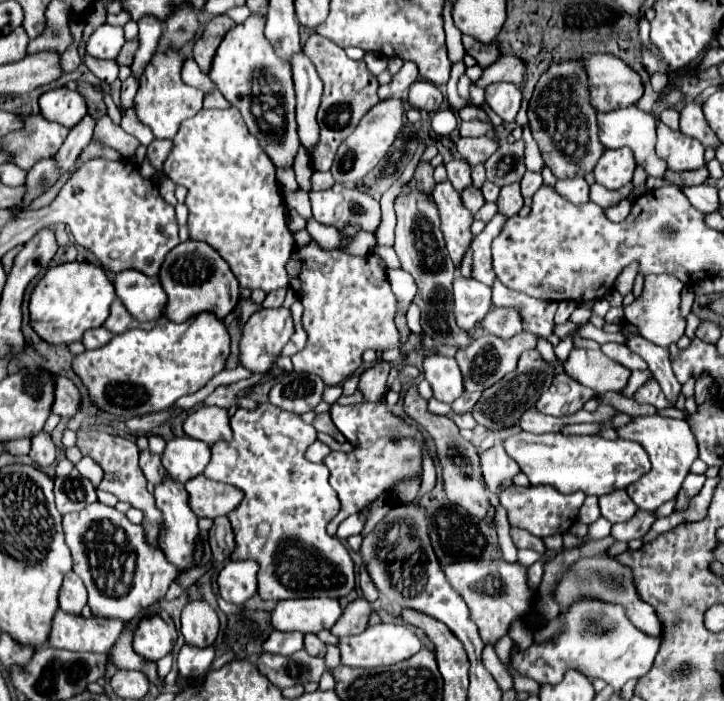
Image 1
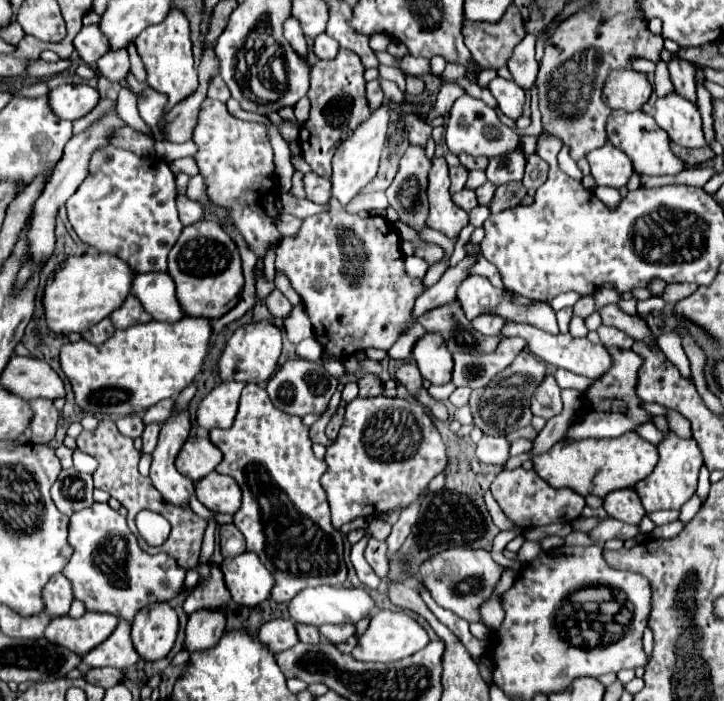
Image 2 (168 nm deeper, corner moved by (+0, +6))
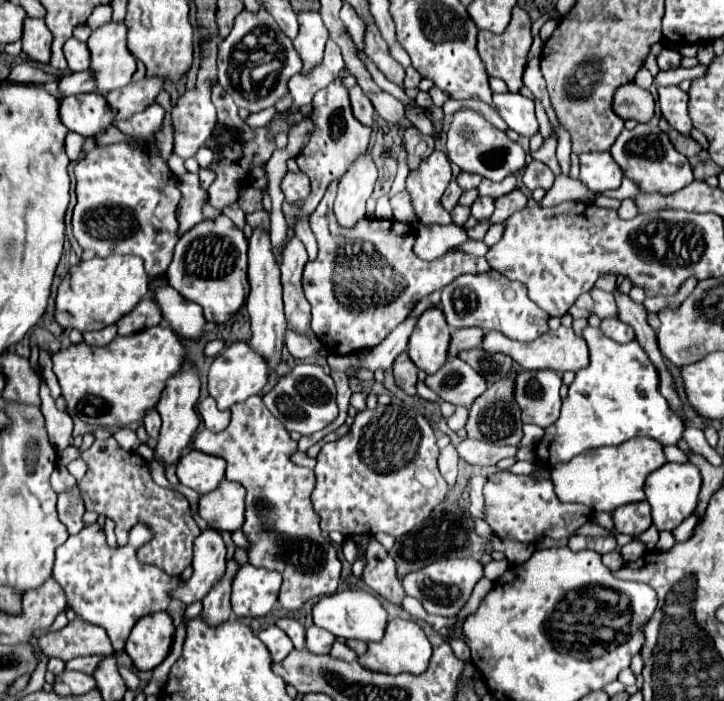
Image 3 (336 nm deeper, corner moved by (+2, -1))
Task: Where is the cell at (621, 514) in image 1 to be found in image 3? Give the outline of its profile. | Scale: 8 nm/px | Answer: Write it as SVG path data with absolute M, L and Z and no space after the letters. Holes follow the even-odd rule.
M646 501L618 507L612 513L612 517L614 517L614 529L618 533L626 533L626 535L640 535L652 525L650 507Z

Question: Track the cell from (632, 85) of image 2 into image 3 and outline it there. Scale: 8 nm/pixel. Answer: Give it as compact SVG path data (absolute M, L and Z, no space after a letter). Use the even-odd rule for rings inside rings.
M626 83L614 95L614 111L624 121L634 119L636 123L646 123L654 115L654 97L636 83Z

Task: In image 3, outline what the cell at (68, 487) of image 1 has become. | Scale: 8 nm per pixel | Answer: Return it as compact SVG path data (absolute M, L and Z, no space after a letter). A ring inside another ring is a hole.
M78 487L58 497L58 517L66 525L70 535L80 533L80 529L84 527L82 515L84 515L84 501L82 501Z

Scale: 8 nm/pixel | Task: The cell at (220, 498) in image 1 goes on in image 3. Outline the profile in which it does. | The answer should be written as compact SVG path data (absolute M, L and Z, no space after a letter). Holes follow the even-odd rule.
M224 479L216 491L200 497L200 517L216 531L236 531L244 523L244 487Z

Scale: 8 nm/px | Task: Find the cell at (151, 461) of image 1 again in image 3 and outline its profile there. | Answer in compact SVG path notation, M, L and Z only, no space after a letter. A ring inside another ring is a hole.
M152 407L152 411L148 411L148 415L144 415L144 427L148 431L148 435L152 439L158 437L158 431L160 431L160 415L156 411L156 407Z

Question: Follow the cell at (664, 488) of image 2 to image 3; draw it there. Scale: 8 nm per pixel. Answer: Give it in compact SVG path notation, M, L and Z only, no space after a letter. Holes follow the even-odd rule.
M666 463L664 467L656 469L654 473L648 475L644 491L646 491L646 501L652 507L652 519L658 531L672 531L678 527L686 517L690 517L698 505L698 493L700 493L700 471L692 463Z

